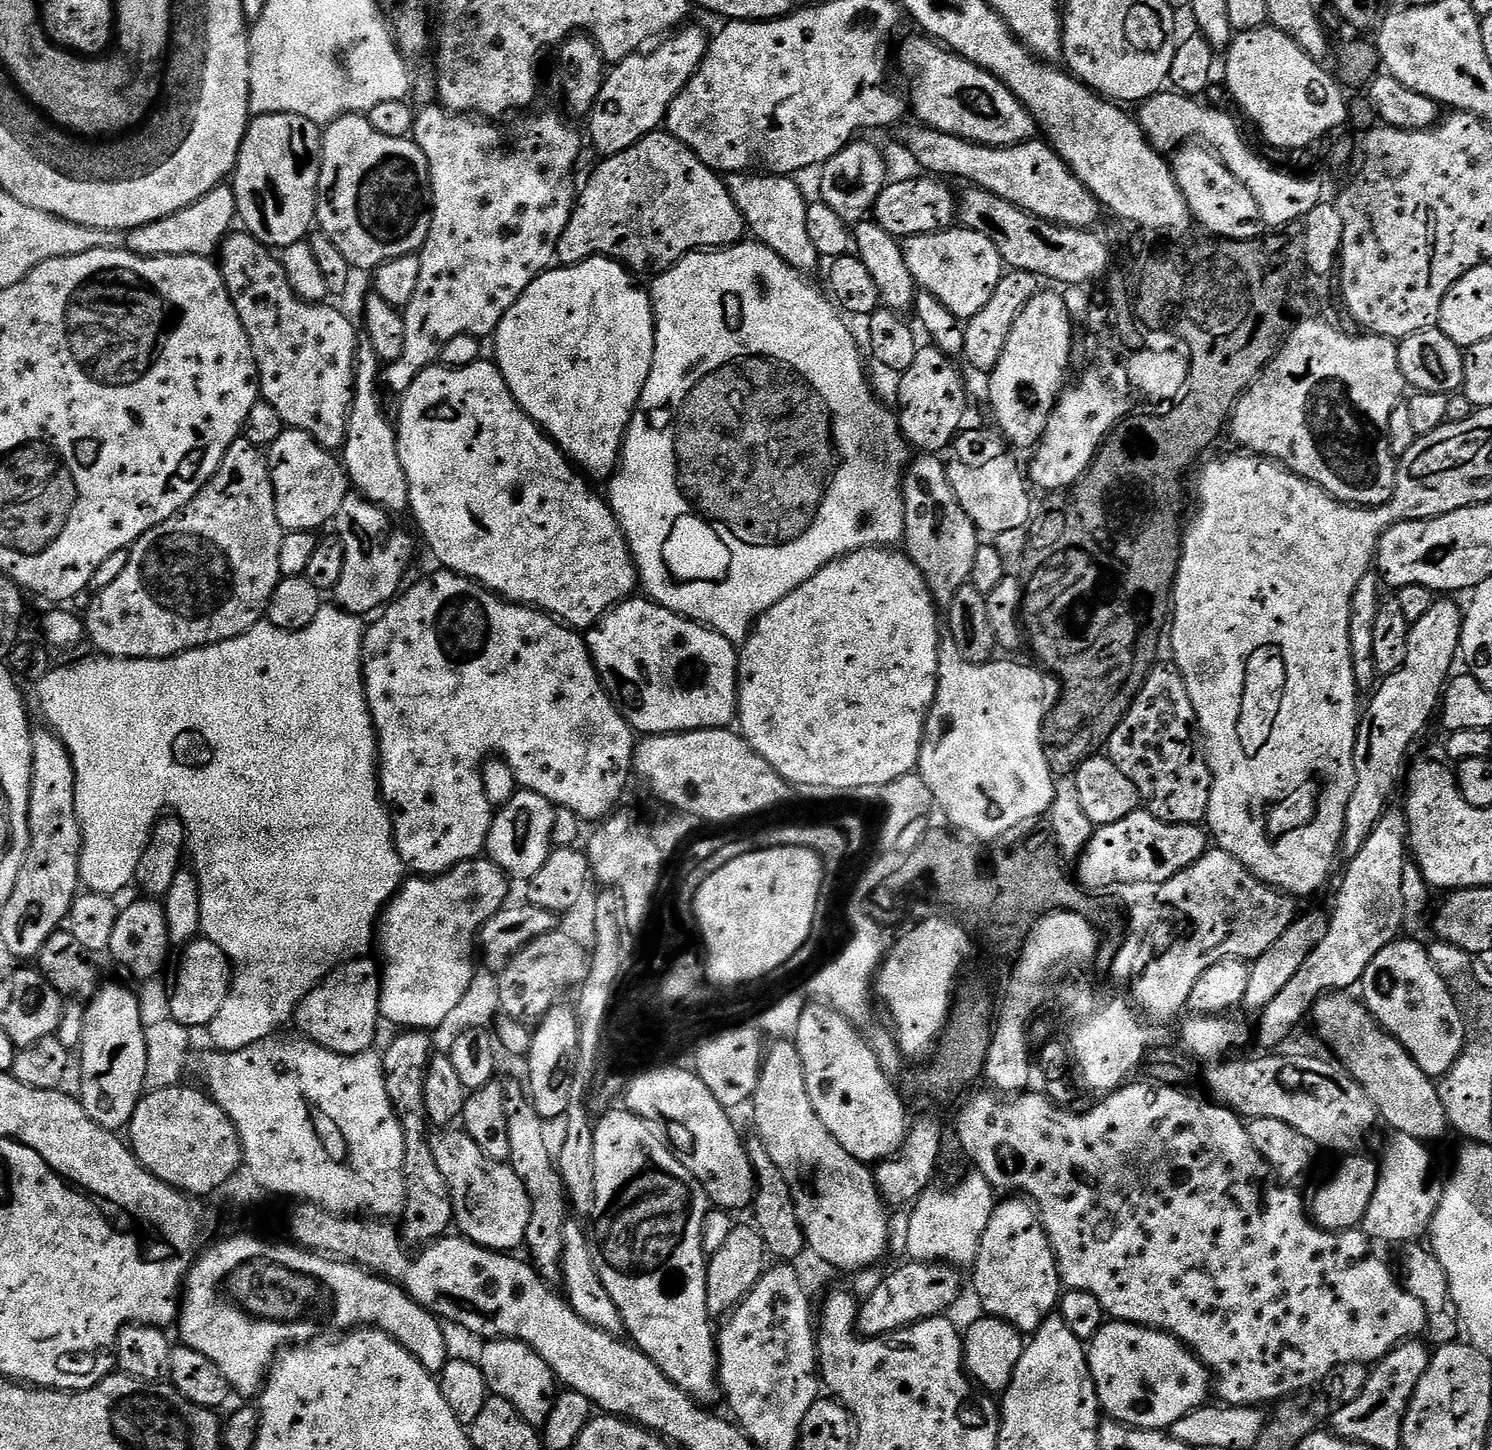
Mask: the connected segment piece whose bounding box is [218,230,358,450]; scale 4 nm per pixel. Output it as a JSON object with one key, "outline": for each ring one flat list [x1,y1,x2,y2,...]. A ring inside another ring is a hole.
{"outline":[[233,230,225,236,218,253,218,267,222,278,226,282,226,290,234,302,234,310,238,310,238,318,246,330,246,338,250,338,254,362,256,363,256,369,260,375,260,394,262,399,266,402,270,402,270,406,274,406,274,410,278,410,278,414,282,414,282,422,288,428,297,428,299,432,310,434,310,438,317,440,323,448,329,450,343,449,344,439,348,433,348,416,352,413,352,396,356,392,357,325,356,328,352,325,352,320,346,313,339,312,336,308,331,308,331,303,321,302,311,304,309,300,298,298,298,294,294,294,294,286,290,286,290,278,286,278,286,270,281,266,279,259,274,255,273,249,269,248,268,245,264,244,261,240,254,239,247,230]]}

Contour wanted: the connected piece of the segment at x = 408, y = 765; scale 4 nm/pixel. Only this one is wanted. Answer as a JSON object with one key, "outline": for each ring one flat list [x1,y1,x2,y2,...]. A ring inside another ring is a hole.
{"outline":[[447,570,436,571,440,572,434,573,433,576,426,577,425,580,418,581,413,588,405,587,403,591,397,595,396,599,375,617,377,620,374,621,373,624,369,623,364,630,364,689,366,690,366,698,368,699,368,709,370,710,372,721,376,727,380,794,384,797,384,803,387,804,388,811,392,813,392,837,396,840,396,849,402,858,405,869,420,878,441,876,441,874,448,872,451,868,458,866,462,862,477,859,477,857,485,851,488,843,488,835,490,834,490,826,492,825,492,817,494,815,494,805,486,798,486,790,482,786,482,769,484,769,484,761,489,759,493,753,495,753,497,757,507,760,508,764,514,770,517,785,519,785,521,789,542,794,542,798,549,800,556,808,574,810,574,814,578,814,581,821,588,822,588,820,596,820,595,822,600,822,617,811,619,804,616,803,623,798,624,791,628,788,628,775,631,777,634,772,636,745,638,743,637,737,634,735,631,725,628,724,627,718,620,712,617,704,612,700,611,694,604,688,599,671,596,669,595,663,592,660,591,650,588,648,585,637,581,635,577,629,569,628,567,624,557,620,554,616,548,615,547,612,540,611,538,608,531,607,527,604,513,604,511,600,505,600,503,596,485,588,484,585,479,584,478,581,471,580,469,576,460,576,456,572]]}

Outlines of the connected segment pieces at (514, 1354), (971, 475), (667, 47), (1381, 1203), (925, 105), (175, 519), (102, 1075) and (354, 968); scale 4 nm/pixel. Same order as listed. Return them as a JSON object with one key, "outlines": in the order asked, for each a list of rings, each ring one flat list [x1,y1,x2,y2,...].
{"outlines":[[[492,1338,484,1345,479,1365,488,1383,489,1393,510,1402,510,1406,514,1406,514,1410,518,1410,518,1414,522,1414,522,1418,526,1422,530,1422,533,1428,543,1429,546,1418,550,1414,558,1395,558,1381,556,1375,550,1370,548,1363,533,1348,526,1346,521,1340]],[[963,429,951,445,952,462,946,467,955,496,977,529,981,533,1006,534,1021,531,1031,521,1034,502,1030,500,1027,479,1025,475,1023,478,1012,450,996,436,982,430]],[[681,27,661,39,653,52,627,56,605,75,602,94,598,94,598,102,594,102,586,120,591,147,596,148,601,157,607,158,634,146,665,123,674,98,700,69,708,49,709,33,688,27]],[[1392,1132,1389,1137,1384,1157,1378,1160,1380,1177,1364,1215,1362,1231,1373,1242,1381,1240,1384,1244,1405,1246,1419,1241,1419,1236,1429,1231,1432,1216,1436,1213,1438,1196,1435,1191,1432,1193,1428,1185,1428,1179,1432,1176,1429,1145,1414,1138,1411,1132]],[[923,34,915,35,900,48,900,68,912,79,910,112,921,120,923,127,991,148,1008,148,1037,135,1032,114,997,76,974,66,937,41]],[[237,438,226,450,218,470,202,486,202,490,189,502,178,514,174,514,166,522,154,526,142,538,138,538,132,545,126,570,106,590,95,593,91,598,92,605,88,613,83,613,82,619,86,629,87,639,92,639,92,644,97,653,106,656,115,656,118,660,165,660,167,656,177,656,180,652,189,652,195,648,205,648,218,642,226,642,230,638,238,638,250,630,250,626,261,623,265,619,270,598,274,590,281,582,280,567,278,566,278,554,282,550,282,538,284,527,278,522,276,503,274,502,274,486,270,478,267,455,254,442,243,438]],[[105,983,87,1001,84,1022,78,1047,82,1064,80,1105,98,1126,109,1130,127,1129,140,1097,145,1093,147,1038,140,997,124,984]],[[361,958,348,960,341,964,321,982,310,994,306,994,304,1001,298,1006,294,1017,294,1024,301,1028,303,1035,318,1046,331,1052,352,1055,369,1051,375,1042,375,1031,382,1019,380,1015,380,986,382,983,382,968,375,959]]]}

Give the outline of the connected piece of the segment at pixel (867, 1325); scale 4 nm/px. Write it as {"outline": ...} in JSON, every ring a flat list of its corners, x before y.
{"outline":[[905,1262,901,1268,896,1268,893,1272,889,1271,885,1275,884,1281,879,1283,878,1290,870,1298,866,1298,864,1303,859,1305,854,1317,854,1328,861,1337,864,1338,883,1338,889,1336,891,1332,907,1330,912,1324,918,1324,929,1320,932,1316,942,1316,947,1313,948,1308,958,1298,962,1291,960,1284,959,1267,947,1262,917,1263]]}

